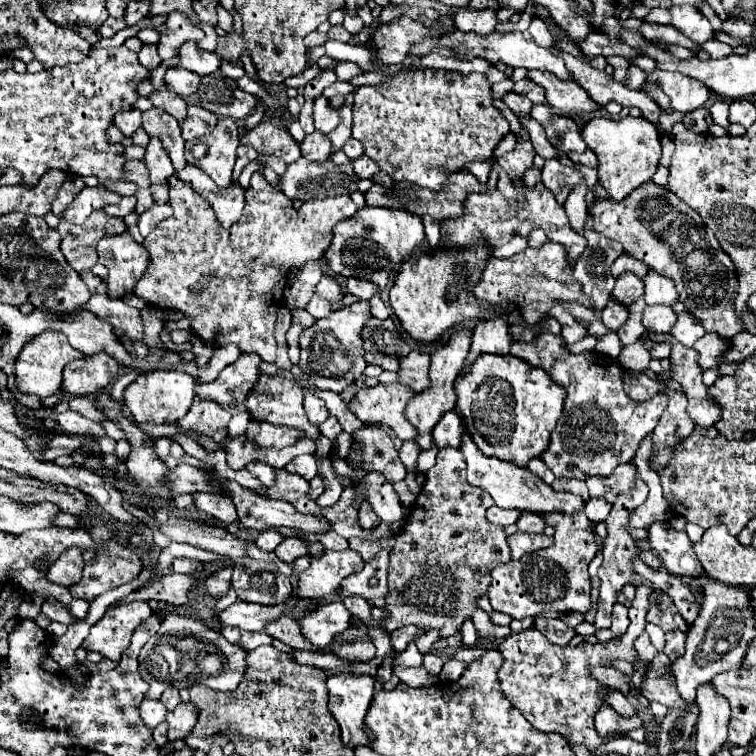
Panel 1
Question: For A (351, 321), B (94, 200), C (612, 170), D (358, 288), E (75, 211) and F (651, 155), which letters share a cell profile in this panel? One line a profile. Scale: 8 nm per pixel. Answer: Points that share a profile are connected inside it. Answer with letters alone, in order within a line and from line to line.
A
B E
C F
D

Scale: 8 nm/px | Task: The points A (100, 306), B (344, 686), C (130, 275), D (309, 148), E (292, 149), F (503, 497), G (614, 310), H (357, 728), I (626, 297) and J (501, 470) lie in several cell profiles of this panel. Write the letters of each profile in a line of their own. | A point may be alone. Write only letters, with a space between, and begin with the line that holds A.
A
B H
C
D
E
F J
G
I

